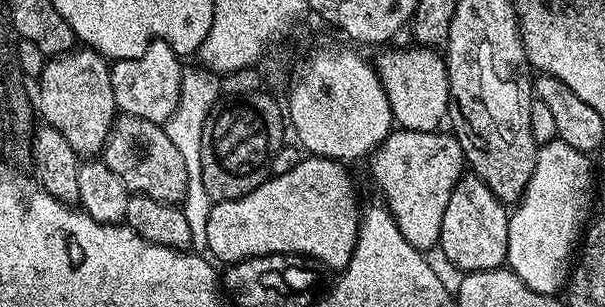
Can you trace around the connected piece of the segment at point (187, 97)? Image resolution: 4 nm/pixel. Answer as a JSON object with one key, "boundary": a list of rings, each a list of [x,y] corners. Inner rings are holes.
{"boundary":[[[194,64],[191,70],[190,67],[183,69],[178,107],[176,112],[172,112],[170,119],[164,123],[168,139],[172,140],[174,147],[184,159],[188,182],[186,197],[182,199],[180,205],[188,220],[188,229],[192,232],[190,250],[201,255],[205,255],[208,251],[208,212],[212,203],[204,188],[204,180],[200,172],[200,148],[204,136],[204,124],[222,97],[222,78],[201,64]]]}

